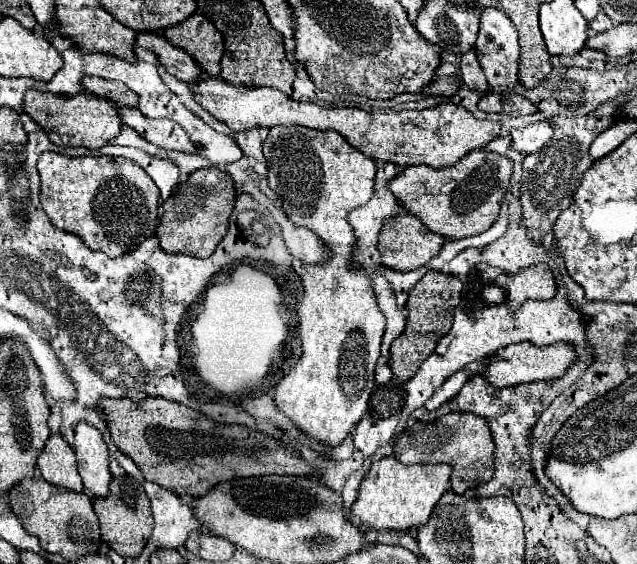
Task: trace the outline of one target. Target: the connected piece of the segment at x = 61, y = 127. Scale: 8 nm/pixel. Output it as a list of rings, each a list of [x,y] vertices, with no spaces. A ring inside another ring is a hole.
[[[29,90],[25,94],[23,108],[37,124],[43,126],[43,130],[57,146],[85,146],[85,148],[99,150],[111,138],[121,134],[123,122],[117,104],[89,92],[81,92],[77,96],[55,96],[39,90]]]

